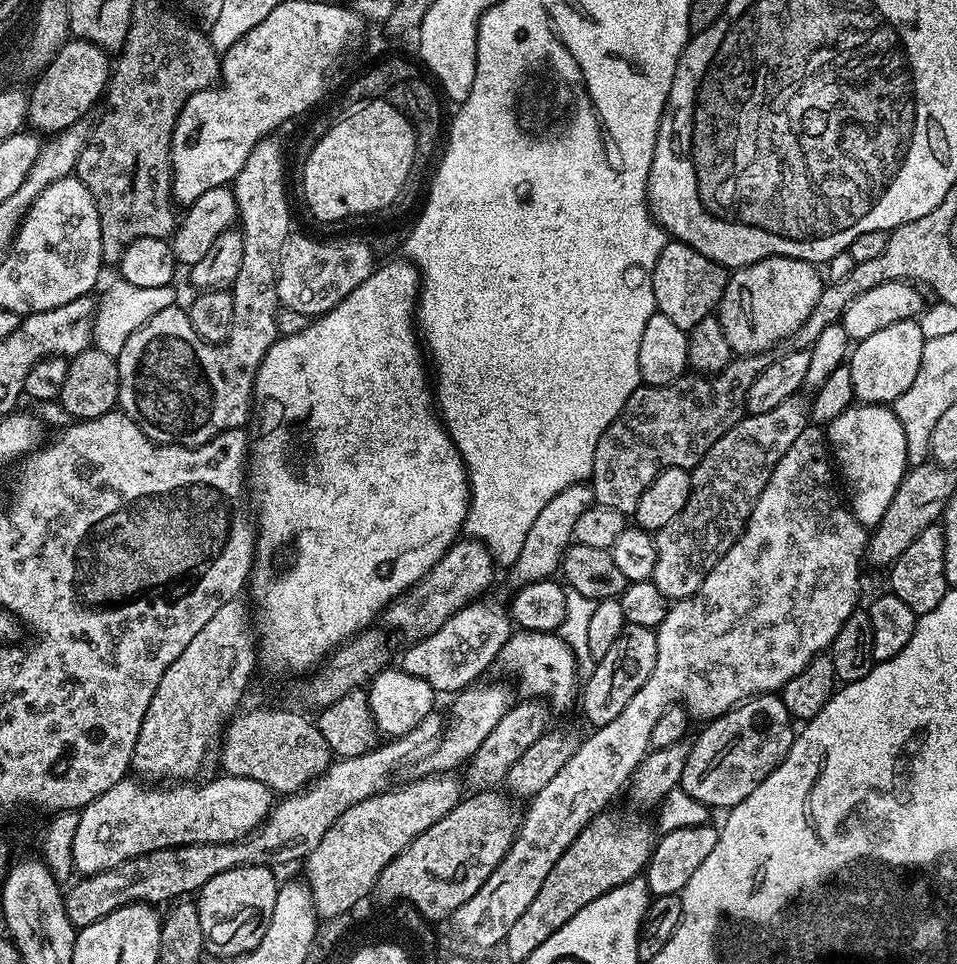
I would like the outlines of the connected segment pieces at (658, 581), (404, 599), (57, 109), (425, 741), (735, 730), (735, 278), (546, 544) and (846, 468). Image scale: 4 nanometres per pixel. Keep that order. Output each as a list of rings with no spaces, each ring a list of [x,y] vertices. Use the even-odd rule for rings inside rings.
[[[794,395],[782,402],[782,406],[766,410],[766,414],[745,414],[733,428],[722,434],[722,438],[718,438],[718,442],[714,442],[714,446],[710,446],[707,454],[691,469],[692,489],[690,498],[686,498],[686,506],[682,506],[682,514],[654,533],[656,561],[651,582],[668,601],[685,600],[696,593],[706,574],[714,570],[722,554],[726,554],[726,550],[730,550],[730,546],[734,546],[736,539],[744,533],[744,525],[748,523],[754,502],[758,502],[766,482],[770,482],[770,474],[774,466],[778,466],[778,458],[782,458],[782,454],[790,450],[794,438],[809,427],[810,408],[807,403],[800,404],[800,399],[799,395]]]
[[[457,539],[452,549],[418,581],[415,588],[403,592],[384,609],[383,627],[393,633],[396,631],[404,642],[415,642],[423,636],[434,634],[434,630],[438,630],[438,626],[442,626],[442,622],[446,622],[459,608],[464,608],[482,596],[480,594],[491,586],[492,575],[496,571],[497,565],[482,541]]]
[[[72,38],[56,51],[51,62],[37,76],[40,77],[36,85],[28,92],[26,124],[37,133],[55,134],[81,123],[95,104],[97,107],[110,79],[110,56],[103,48],[86,40]]]
[[[434,710],[405,736],[389,739],[388,744],[383,743],[360,757],[337,759],[328,771],[303,790],[285,795],[281,799],[284,801],[273,807],[267,820],[256,831],[249,832],[234,844],[181,844],[175,848],[154,850],[145,856],[130,858],[105,872],[77,879],[77,884],[67,889],[64,898],[70,922],[79,930],[127,904],[147,902],[160,906],[163,900],[172,902],[199,893],[210,878],[226,870],[240,868],[243,864],[277,866],[287,860],[303,861],[314,846],[318,846],[322,834],[326,834],[326,830],[330,830],[330,826],[334,826],[334,822],[338,822],[350,806],[358,806],[358,802],[366,798],[379,796],[389,787],[388,779],[407,756],[414,755],[419,748],[427,749],[436,744],[444,732],[445,723],[445,717],[440,717],[439,711]]]
[[[776,694],[754,696],[745,700],[743,704],[736,705],[701,728],[704,729],[701,730],[700,737],[692,740],[692,749],[686,758],[679,787],[712,810],[730,810],[734,805],[741,804],[784,761],[794,739],[793,718],[786,710],[783,699]]]
[[[767,256],[750,266],[735,269],[728,277],[728,285],[722,294],[718,309],[722,334],[726,334],[726,342],[730,342],[730,350],[736,356],[749,356],[759,352],[772,352],[775,344],[783,345],[784,340],[790,338],[790,334],[794,334],[794,330],[798,330],[802,322],[806,322],[810,310],[814,310],[814,305],[818,303],[824,285],[821,269],[798,258]]]
[[[587,483],[566,486],[559,494],[554,494],[546,507],[534,518],[534,526],[530,526],[530,534],[526,534],[526,542],[518,558],[510,565],[512,580],[516,586],[534,583],[536,580],[546,580],[553,575],[564,561],[564,551],[573,543],[575,523],[594,503],[591,485]]]
[[[856,402],[838,414],[834,422],[826,425],[826,439],[835,467],[848,483],[847,499],[852,513],[862,527],[869,530],[875,528],[882,522],[882,514],[886,514],[886,506],[890,506],[898,486],[904,481],[904,473],[909,468],[902,423],[891,407]]]

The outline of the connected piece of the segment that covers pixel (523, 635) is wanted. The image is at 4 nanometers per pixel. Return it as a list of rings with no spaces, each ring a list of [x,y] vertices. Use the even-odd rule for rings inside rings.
[[[513,631],[500,647],[494,664],[520,683],[521,697],[539,698],[553,713],[566,711],[575,700],[577,703],[582,677],[576,667],[576,655],[556,632]]]

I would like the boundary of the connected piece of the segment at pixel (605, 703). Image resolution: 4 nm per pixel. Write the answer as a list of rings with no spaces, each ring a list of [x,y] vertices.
[[[625,623],[622,634],[618,634],[614,646],[606,653],[606,658],[595,661],[592,673],[582,684],[582,704],[584,700],[584,716],[592,723],[593,729],[606,726],[606,722],[614,722],[618,714],[622,714],[626,702],[646,686],[650,674],[654,674],[654,662],[658,662],[658,642],[653,629],[646,626],[634,626]]]

